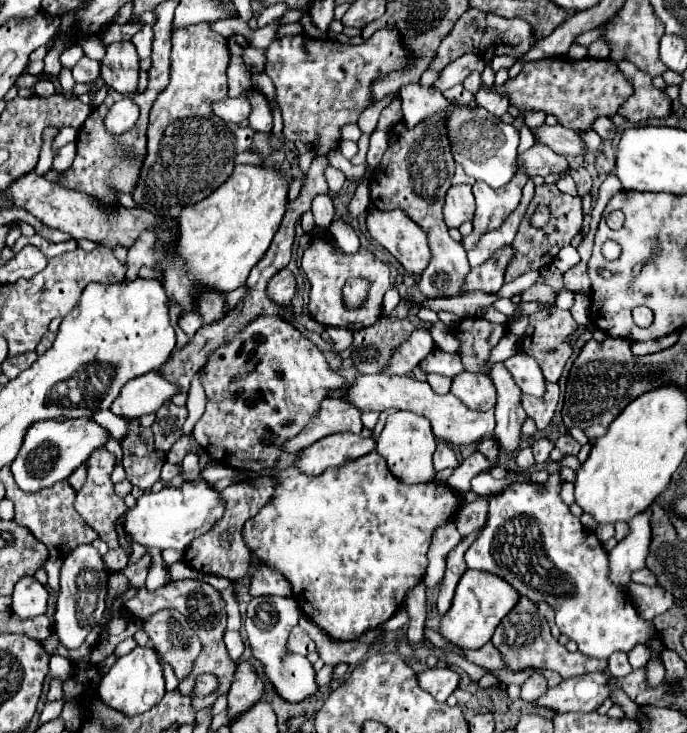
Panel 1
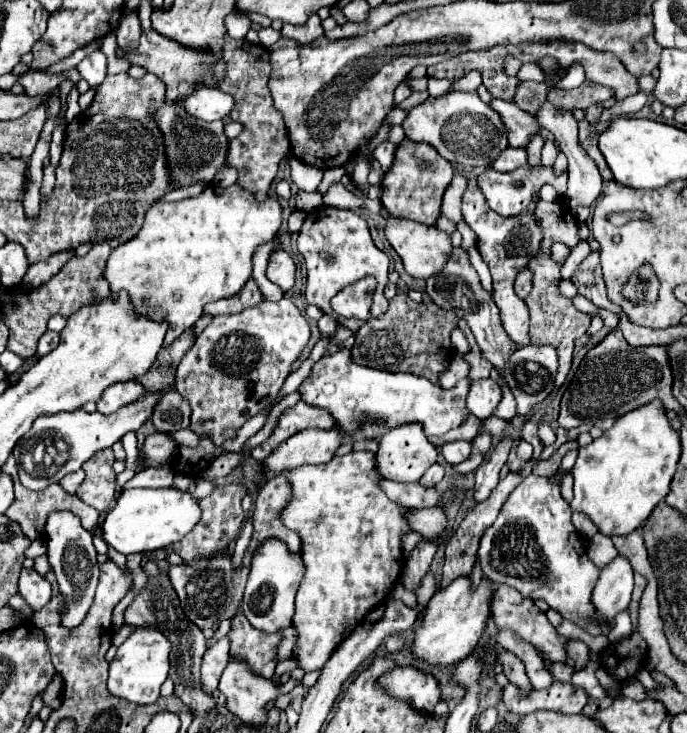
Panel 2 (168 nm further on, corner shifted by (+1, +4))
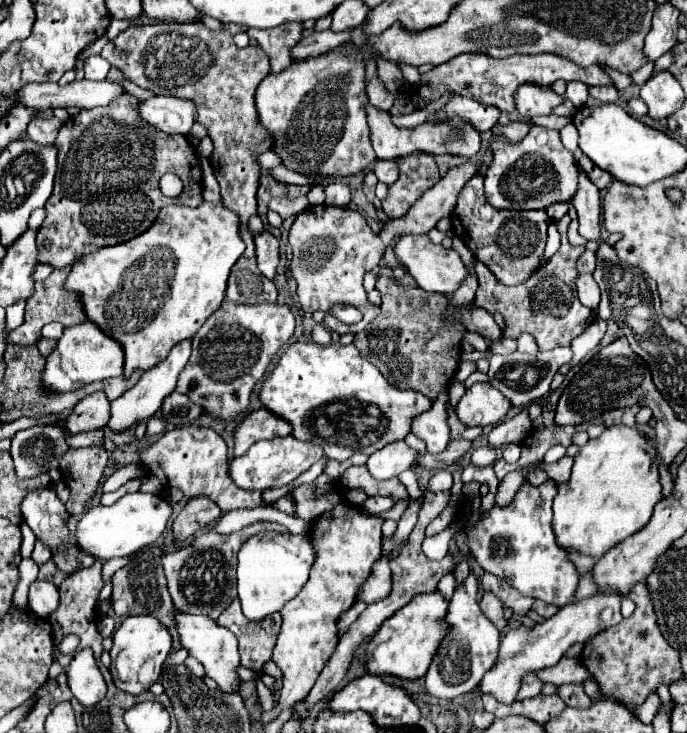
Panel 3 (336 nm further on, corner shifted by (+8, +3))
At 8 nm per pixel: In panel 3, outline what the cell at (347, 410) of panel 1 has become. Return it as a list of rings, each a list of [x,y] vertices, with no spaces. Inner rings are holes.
[[[258,409],[238,425],[234,433],[234,455],[244,455],[256,441],[284,435],[290,435],[290,423],[286,423],[286,419],[278,419],[278,415],[270,415],[270,411]]]

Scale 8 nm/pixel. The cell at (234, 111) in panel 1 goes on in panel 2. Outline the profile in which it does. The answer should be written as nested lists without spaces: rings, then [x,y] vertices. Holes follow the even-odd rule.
[[[199,88],[185,98],[177,98],[175,104],[181,106],[189,116],[213,122],[213,120],[223,120],[229,114],[233,98],[215,88]]]

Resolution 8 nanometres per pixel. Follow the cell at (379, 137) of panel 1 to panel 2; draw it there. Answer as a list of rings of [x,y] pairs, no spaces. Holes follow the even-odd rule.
[[[383,142],[381,146],[377,146],[375,150],[375,160],[381,164],[383,172],[387,172],[393,164],[393,156],[395,156],[395,144],[391,142]]]

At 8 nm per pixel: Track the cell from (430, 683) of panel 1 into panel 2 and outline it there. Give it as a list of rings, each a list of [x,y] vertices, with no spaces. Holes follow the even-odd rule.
[[[395,666],[377,682],[391,698],[407,700],[421,714],[431,714],[441,696],[439,682],[431,674],[423,674],[409,666]]]

